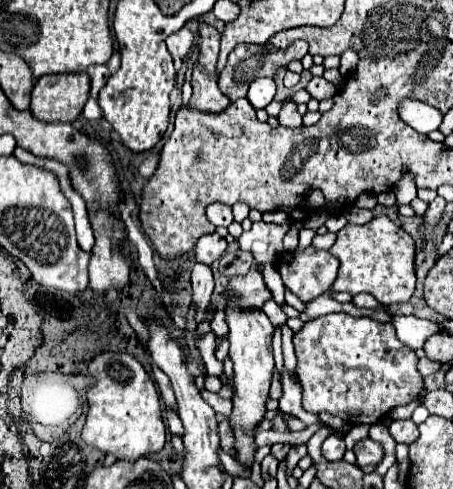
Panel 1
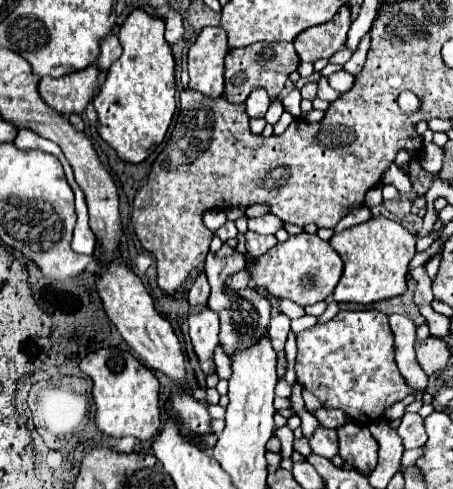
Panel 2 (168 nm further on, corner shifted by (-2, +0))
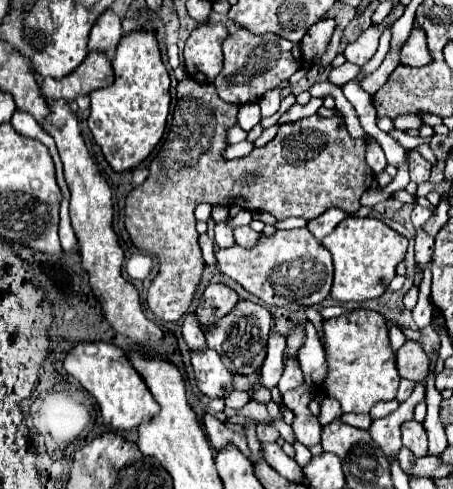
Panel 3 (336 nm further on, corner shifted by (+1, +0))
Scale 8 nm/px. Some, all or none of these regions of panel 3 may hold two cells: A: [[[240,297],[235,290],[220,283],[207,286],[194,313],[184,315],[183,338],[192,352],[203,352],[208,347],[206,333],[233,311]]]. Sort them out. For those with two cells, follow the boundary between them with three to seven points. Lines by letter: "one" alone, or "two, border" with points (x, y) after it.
A: two, border (195, 313), (197, 326), (205, 333)

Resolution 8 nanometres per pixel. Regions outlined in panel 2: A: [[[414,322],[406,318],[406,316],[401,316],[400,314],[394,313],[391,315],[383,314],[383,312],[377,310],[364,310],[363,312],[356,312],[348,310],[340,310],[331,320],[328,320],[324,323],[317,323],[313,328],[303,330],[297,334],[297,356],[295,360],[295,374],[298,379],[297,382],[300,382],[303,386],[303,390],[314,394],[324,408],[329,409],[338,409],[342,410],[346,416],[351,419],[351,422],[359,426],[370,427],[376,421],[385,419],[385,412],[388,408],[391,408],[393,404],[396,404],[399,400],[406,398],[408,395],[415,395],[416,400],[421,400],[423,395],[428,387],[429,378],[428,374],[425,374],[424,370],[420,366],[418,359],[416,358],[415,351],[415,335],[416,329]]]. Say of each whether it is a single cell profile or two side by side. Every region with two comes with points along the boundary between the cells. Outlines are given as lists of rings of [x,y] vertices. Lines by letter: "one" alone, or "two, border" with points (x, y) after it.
A: two, border (389, 315), (388, 324), (393, 333), (395, 363), (402, 377), (416, 391), (415, 394)

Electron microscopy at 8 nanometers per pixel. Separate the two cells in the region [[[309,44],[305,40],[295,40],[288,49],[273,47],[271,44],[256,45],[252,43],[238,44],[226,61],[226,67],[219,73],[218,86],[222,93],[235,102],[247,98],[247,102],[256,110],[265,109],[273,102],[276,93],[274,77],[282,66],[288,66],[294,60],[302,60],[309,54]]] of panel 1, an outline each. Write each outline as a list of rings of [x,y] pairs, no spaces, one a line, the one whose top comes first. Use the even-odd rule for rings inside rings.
[[[295,40],[288,49],[273,47],[271,44],[256,45],[252,43],[238,44],[226,61],[226,67],[219,73],[218,86],[222,93],[235,102],[238,99],[245,98],[250,87],[250,83],[256,78],[272,78],[282,66],[288,66],[294,60],[302,60],[309,54],[309,44],[305,40]]]
[[[267,77],[256,78],[250,83],[245,98],[247,98],[247,102],[250,102],[254,109],[265,109],[270,102],[273,102],[276,88],[274,79]]]

